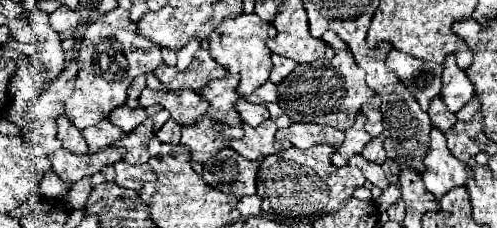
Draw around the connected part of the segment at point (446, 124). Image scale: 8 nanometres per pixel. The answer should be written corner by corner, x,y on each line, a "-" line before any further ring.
435,96
435,98
431,100
431,106
429,106
427,112
429,112
429,116
431,116
433,126
439,128
441,132
447,132
447,130
457,122
455,114
451,114
451,112
445,108
441,96

